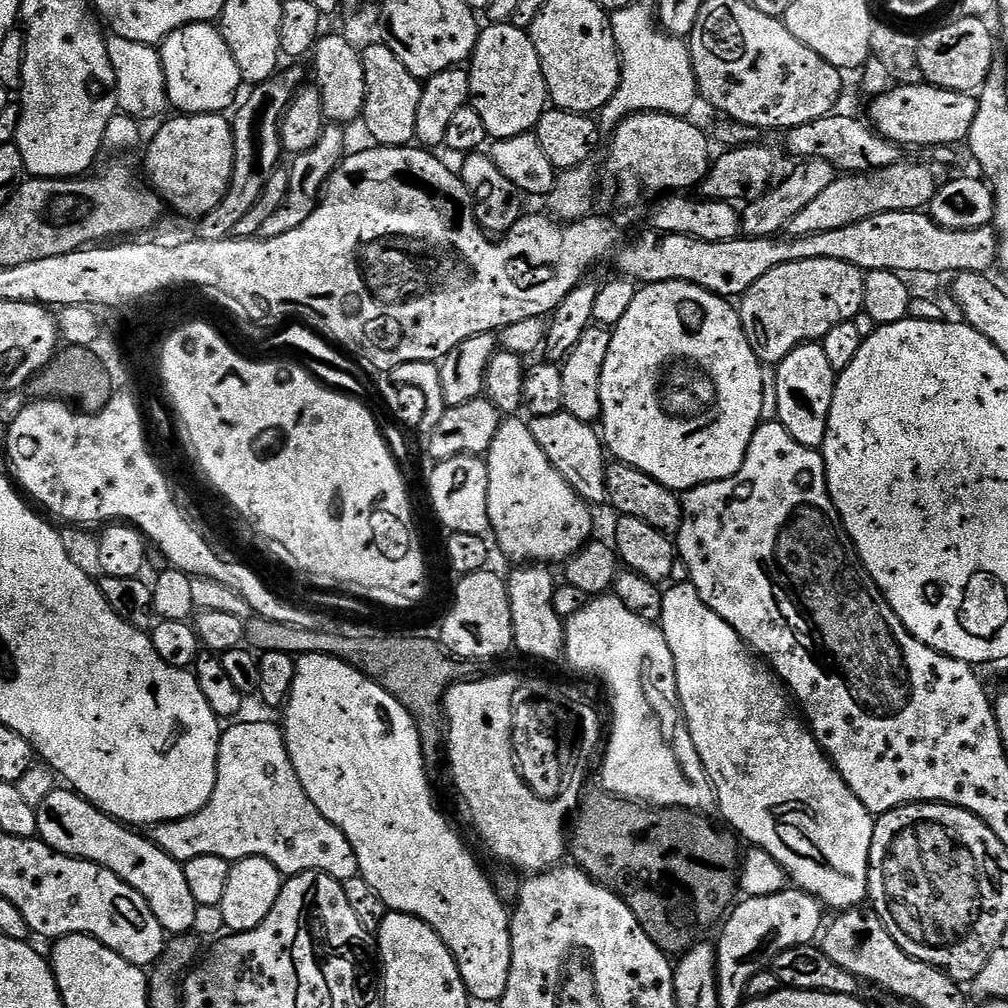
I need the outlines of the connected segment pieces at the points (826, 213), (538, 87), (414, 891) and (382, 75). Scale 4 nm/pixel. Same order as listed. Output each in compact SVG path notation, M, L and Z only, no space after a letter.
M901 162L876 172L837 175L836 181L826 186L826 190L822 190L810 206L802 206L800 213L788 223L787 231L793 237L822 234L826 230L838 230L870 218L875 212L915 212L923 209L931 205L938 187L938 179L931 172L933 169L925 164Z
M511 22L489 23L487 27L480 33L467 69L470 107L478 110L478 118L482 118L492 140L514 138L524 132L532 132L549 107L542 62L531 35L525 29Z
M306 654L295 657L296 673L294 674L294 686L290 690L288 703L282 709L282 731L284 741L290 754L290 762L314 806L326 817L350 842L350 846L356 854L360 870L358 875L386 902L389 910L394 912L405 912L411 916L416 916L422 922L430 925L442 938L442 942L452 951L452 956L456 959L458 970L462 974L465 986L468 987L469 997L476 1000L492 1000L498 1002L504 997L504 991L508 986L510 978L510 962L512 961L512 925L510 923L509 909L504 909L504 904L500 901L500 896L496 893L494 885L488 881L486 873L480 869L478 861L472 857L470 849L464 845L464 840L452 829L452 824L440 813L440 808L436 805L436 800L432 797L432 788L428 785L428 772L424 758L424 741L420 738L420 732L416 728L416 721L404 707L396 701L382 686L378 686L371 678L364 676L357 668L351 668L344 660L339 660L336 656L326 654Z
M381 42L363 49L365 66L365 104L362 123L368 127L375 143L393 150L411 145L416 140L416 119L418 118L418 102L420 101L421 81L416 79L406 66Z

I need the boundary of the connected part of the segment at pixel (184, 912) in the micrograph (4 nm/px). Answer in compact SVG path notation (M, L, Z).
M57 787L56 791L42 802L36 809L38 818L39 839L51 846L55 852L61 852L67 856L73 856L79 860L89 860L98 866L108 868L118 878L122 878L131 888L138 890L142 898L150 906L154 918L163 926L165 933L168 934L188 934L193 931L196 924L196 912L198 905L194 894L190 894L190 885L186 882L186 874L181 861L170 858L158 845L147 835L139 836L139 831L125 826L112 816L107 816L102 810L98 810L92 803L77 792L69 790L67 787Z

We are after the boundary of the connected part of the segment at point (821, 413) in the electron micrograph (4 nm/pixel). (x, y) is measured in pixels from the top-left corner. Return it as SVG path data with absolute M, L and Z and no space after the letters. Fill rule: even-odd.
M823 343L799 344L781 364L775 365L776 386L775 419L794 439L807 448L819 449L826 438L826 426L830 418L830 402L834 402L834 390L838 373L826 358Z

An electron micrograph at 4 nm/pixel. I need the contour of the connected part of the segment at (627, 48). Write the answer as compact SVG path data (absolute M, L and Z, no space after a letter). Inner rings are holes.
M629 2L625 8L617 8L611 13L612 29L616 45L620 50L622 67L620 85L614 98L610 98L610 102L606 102L606 106L598 113L598 124L601 129L614 130L625 118L635 116L638 112L665 112L671 116L687 117L688 111L695 106L696 100L698 104L696 75L692 69L692 54L689 45L681 37L673 36L665 32L663 27L657 26L657 13L653 5L648 4Z

